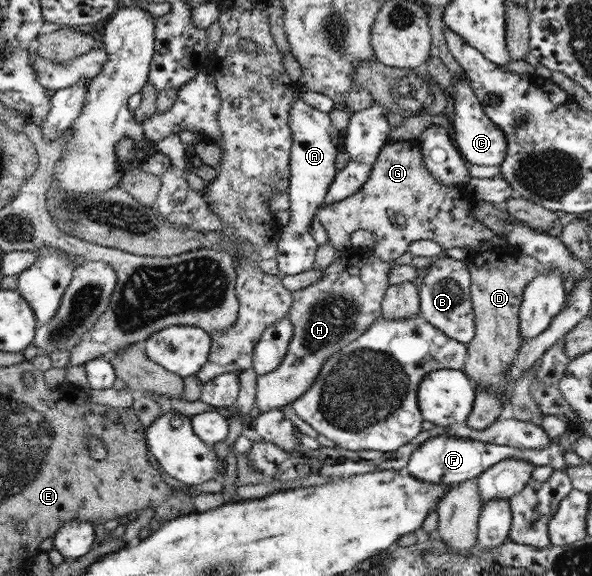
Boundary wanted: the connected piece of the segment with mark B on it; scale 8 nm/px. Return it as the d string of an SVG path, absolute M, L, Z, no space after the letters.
M440 255L438 260L430 264L429 272L421 282L420 292L420 315L422 315L432 326L442 330L452 340L468 345L475 337L475 314L473 311L471 291L471 277L465 261L455 260L447 255Z

